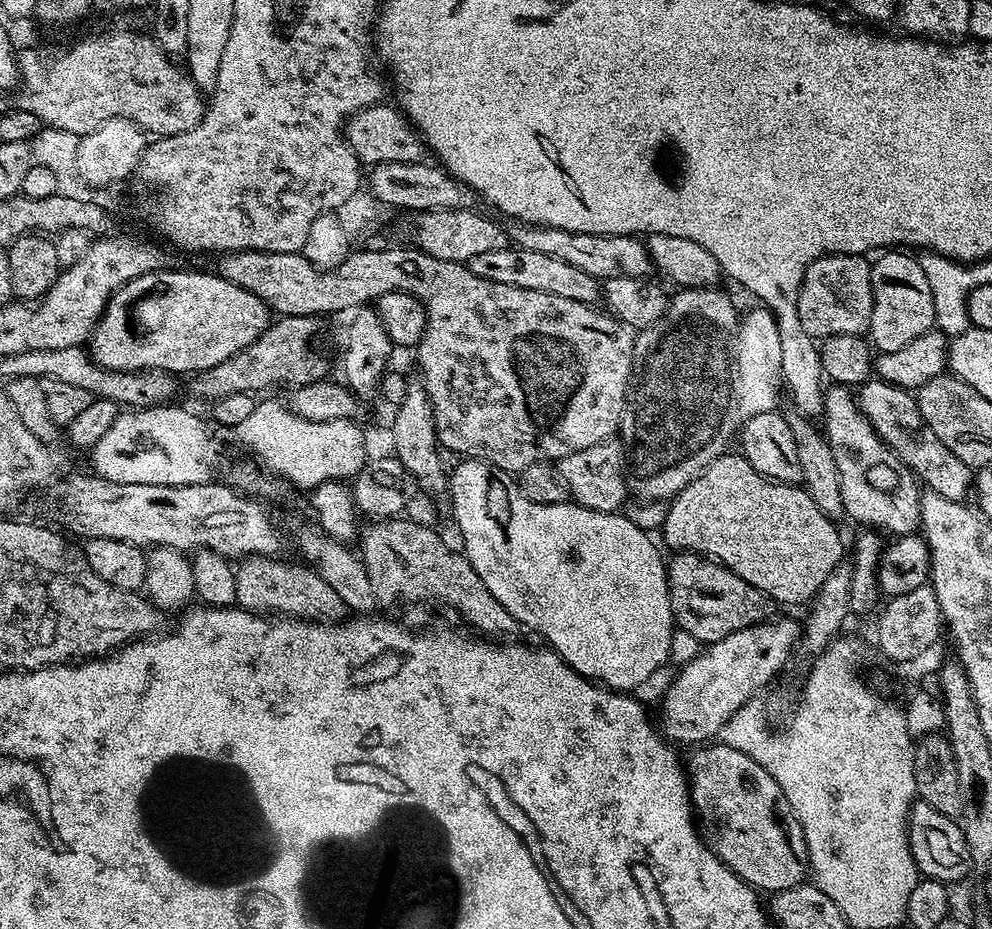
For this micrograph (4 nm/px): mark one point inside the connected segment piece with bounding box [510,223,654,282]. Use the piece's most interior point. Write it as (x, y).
(603, 256)

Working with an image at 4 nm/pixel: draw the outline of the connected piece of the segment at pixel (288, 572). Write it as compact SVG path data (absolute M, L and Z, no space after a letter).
M246 556L235 565L235 603L248 612L257 614L283 614L288 618L340 618L346 607L337 591L324 582L311 567L287 564L271 556Z

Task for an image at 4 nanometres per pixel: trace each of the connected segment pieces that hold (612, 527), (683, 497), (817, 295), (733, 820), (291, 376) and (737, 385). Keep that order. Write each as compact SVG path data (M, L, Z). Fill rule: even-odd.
M464 458L459 461L461 464L456 469L451 469L448 476L448 488L452 492L452 516L456 519L456 528L464 535L463 555L467 556L470 566L482 578L486 590L506 606L506 610L521 625L533 628L540 636L545 636L547 645L563 657L565 661L576 671L580 671L584 676L594 682L607 686L609 689L631 693L632 688L639 684L644 684L664 663L669 663L672 655L672 634L674 631L674 621L672 618L672 603L668 593L668 569L665 557L660 557L660 552L656 549L656 544L651 540L649 533L645 529L639 528L636 523L627 515L620 516L619 511L599 512L583 508L581 504L575 502L565 502L563 504L539 504L530 498L520 489L517 477L513 473L502 470L493 464L487 464L484 460L474 460Z
M725 454L719 456L700 475L694 477L677 496L671 497L664 513L662 525L665 542L672 547L672 550L698 552L718 561L720 564L724 564L731 572L736 572L743 580L750 582L750 586L762 590L777 605L800 604L803 600L811 601L822 586L822 582L826 582L828 575L842 563L843 556L840 555L844 552L844 544L840 541L840 532L836 529L837 525L829 516L822 514L822 510L818 510L814 498L810 498L810 494L803 487L794 484L781 484L778 480L769 480L767 476L758 474L758 470L754 470L754 466L750 466L750 462L743 454L735 455Z
M825 254L820 256L806 270L802 278L802 286L798 294L798 318L802 322L802 330L813 338L826 336L861 336L868 332L870 314L874 310L872 283L870 274L872 266L867 255L854 254Z
M712 742L697 747L693 752L696 753L686 760L692 807L699 815L700 812L704 815L708 832L712 835L711 847L724 864L761 893L775 894L795 884L805 883L810 872L806 838L790 802L786 802L786 794L782 794L782 786L778 786L775 778L765 768L758 766L750 754L744 754L729 744Z
M280 316L273 319L268 329L250 346L238 350L226 362L218 362L205 372L197 372L191 377L188 388L196 396L205 396L208 402L220 400L224 395L249 392L259 394L271 384L312 384L329 375L328 360L316 349L316 339L320 336L320 316Z
M756 306L753 312L743 313L738 324L738 351L734 356L733 397L737 411L744 416L766 413L777 409L777 373L780 371L782 342L778 338L778 326L771 312L763 306ZM773 372L773 373L772 373Z

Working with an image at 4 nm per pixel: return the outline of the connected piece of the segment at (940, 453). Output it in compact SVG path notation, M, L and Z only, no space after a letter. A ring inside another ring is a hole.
M871 378L859 385L858 403L866 418L875 428L884 443L892 452L912 469L917 481L920 481L929 491L942 494L942 498L963 501L964 495L974 488L974 472L958 454L954 454L930 430L930 426L922 418L916 405L915 395L907 388L896 384L888 384L879 378Z

